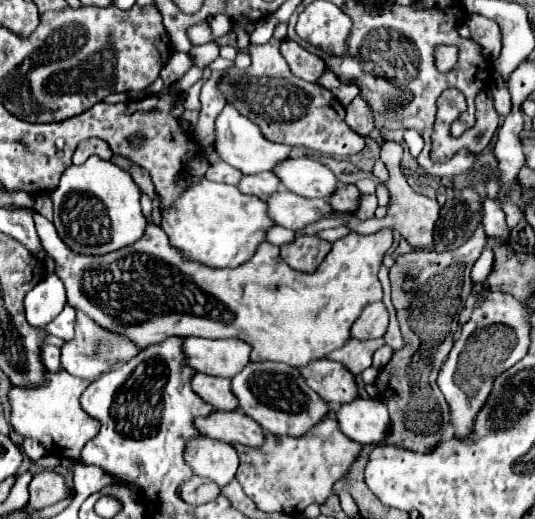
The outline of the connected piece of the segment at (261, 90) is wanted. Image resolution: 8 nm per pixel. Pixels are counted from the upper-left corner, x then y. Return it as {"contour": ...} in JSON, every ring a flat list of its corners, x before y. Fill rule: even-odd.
{"contour":[[273,38,267,44,253,44,249,50,253,58,251,68,241,72,241,78,237,80,225,76,221,80,221,90,243,116,261,128,265,138,289,146,319,150,327,156,353,156,363,150,363,138,359,134,353,134,353,130,349,130,345,124,345,108,329,90,321,88,319,84,303,82,291,74,289,64,279,50,279,40],[269,44,275,44,275,54,263,50]]}

